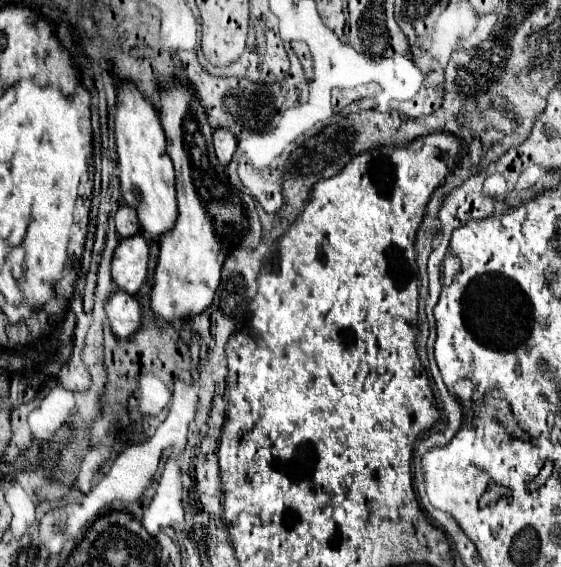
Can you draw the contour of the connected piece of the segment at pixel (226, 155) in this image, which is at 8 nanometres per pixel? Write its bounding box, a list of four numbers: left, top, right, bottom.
[214,128,236,164]

